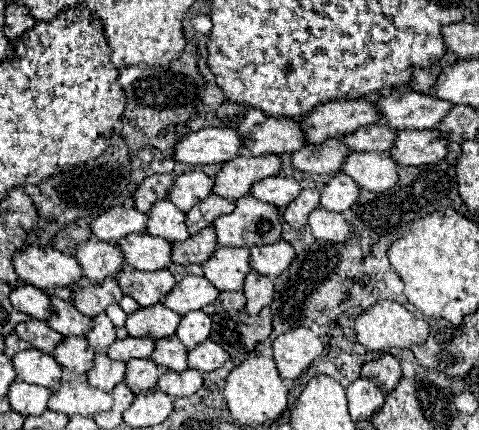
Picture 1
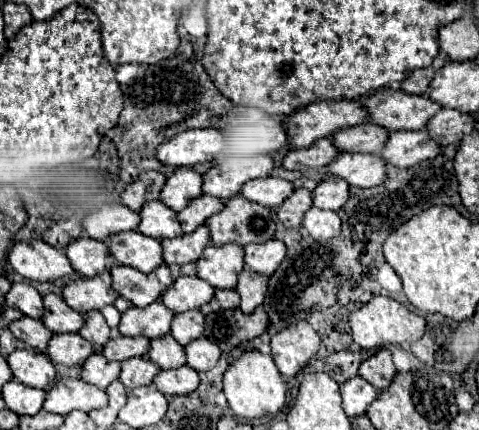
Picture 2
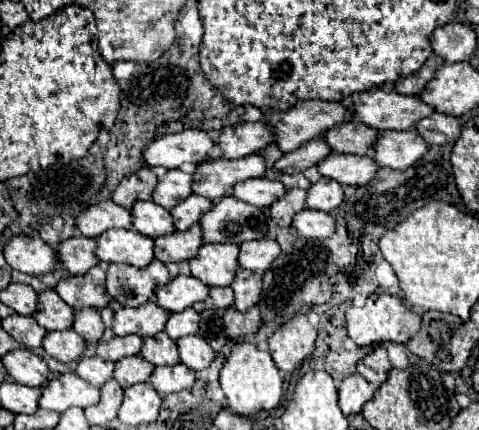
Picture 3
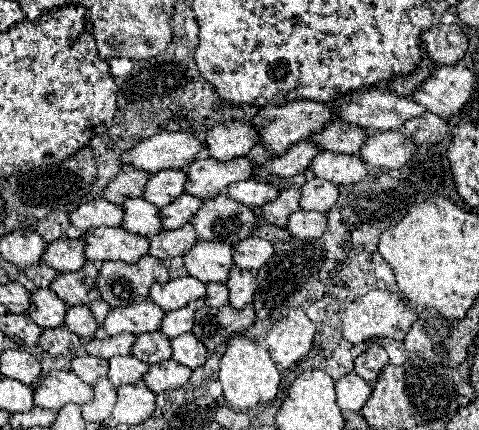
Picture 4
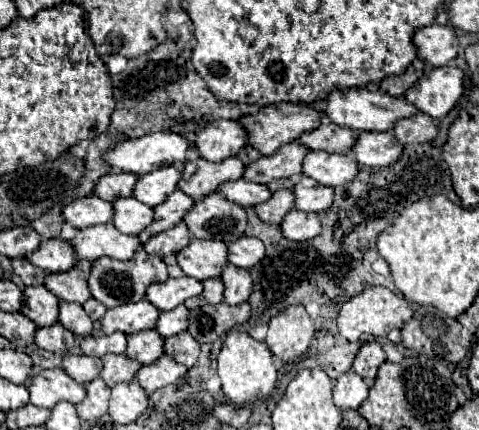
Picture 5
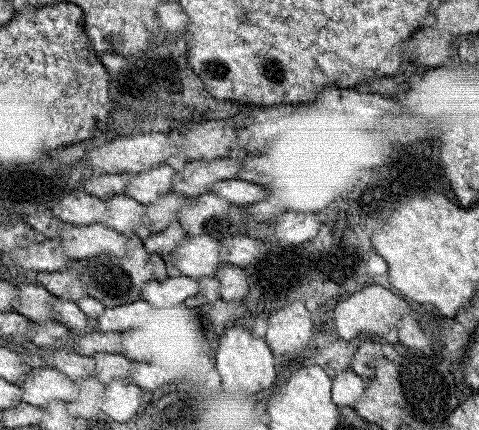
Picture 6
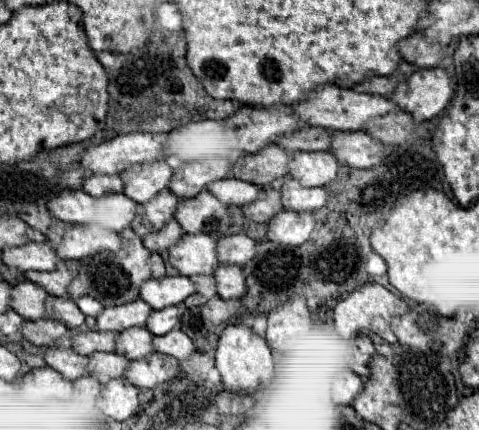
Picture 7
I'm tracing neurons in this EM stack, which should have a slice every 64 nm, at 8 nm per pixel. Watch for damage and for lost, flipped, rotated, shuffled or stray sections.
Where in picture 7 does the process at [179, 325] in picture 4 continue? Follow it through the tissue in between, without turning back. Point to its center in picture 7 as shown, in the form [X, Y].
[161, 321]

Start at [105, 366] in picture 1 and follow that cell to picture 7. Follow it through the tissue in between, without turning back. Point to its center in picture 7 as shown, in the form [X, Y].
[71, 366]

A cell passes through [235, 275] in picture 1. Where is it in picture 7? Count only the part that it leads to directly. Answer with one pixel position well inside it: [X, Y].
[194, 255]

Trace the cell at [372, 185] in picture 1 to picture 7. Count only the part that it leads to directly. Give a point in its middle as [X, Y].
[310, 169]

